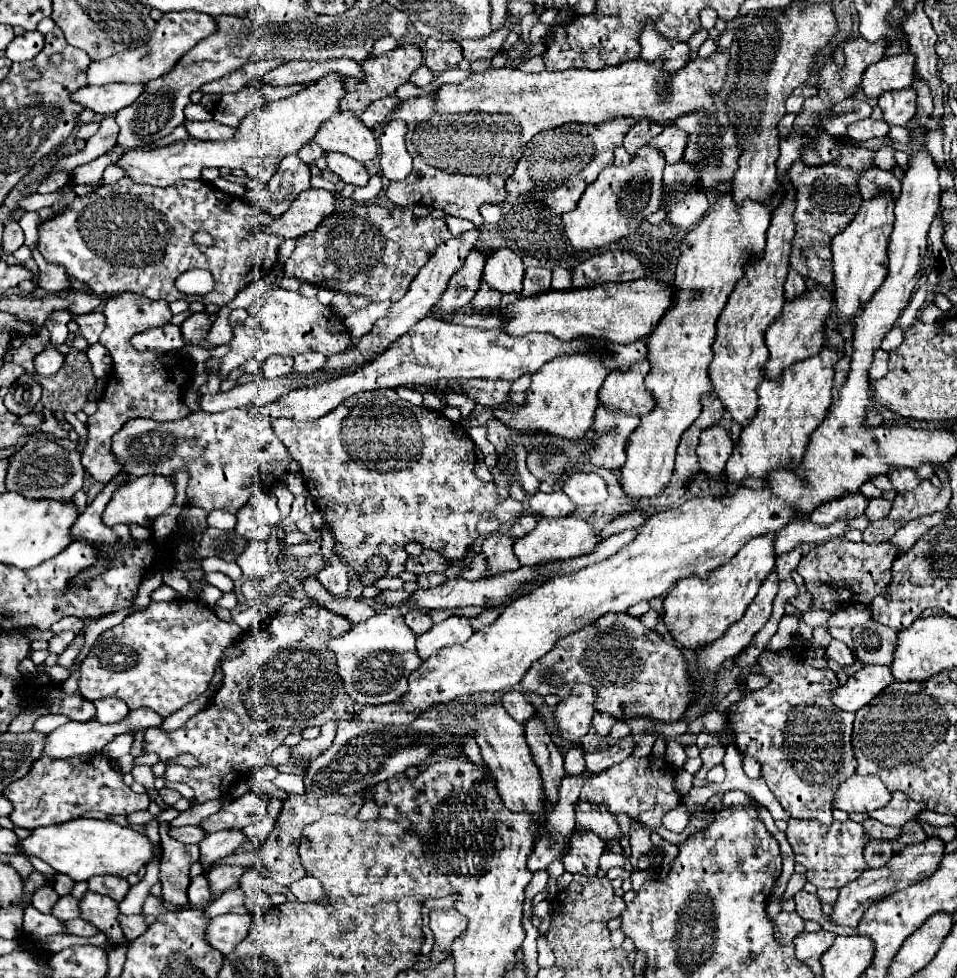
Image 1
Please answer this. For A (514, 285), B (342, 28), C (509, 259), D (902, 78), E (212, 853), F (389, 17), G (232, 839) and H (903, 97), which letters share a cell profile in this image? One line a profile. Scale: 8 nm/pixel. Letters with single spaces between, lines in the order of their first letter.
A C
B F
D
E G
H

